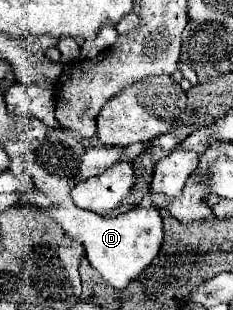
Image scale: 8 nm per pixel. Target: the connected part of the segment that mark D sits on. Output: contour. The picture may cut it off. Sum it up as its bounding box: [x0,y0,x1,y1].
[20,194,162,290]

